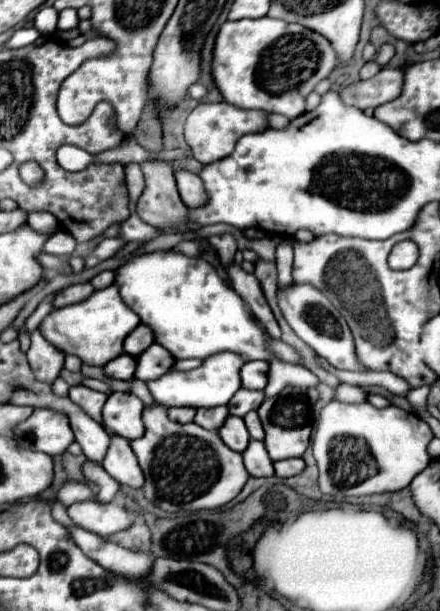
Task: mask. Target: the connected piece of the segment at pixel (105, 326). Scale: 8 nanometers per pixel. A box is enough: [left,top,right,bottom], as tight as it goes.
[39,285,139,367]

